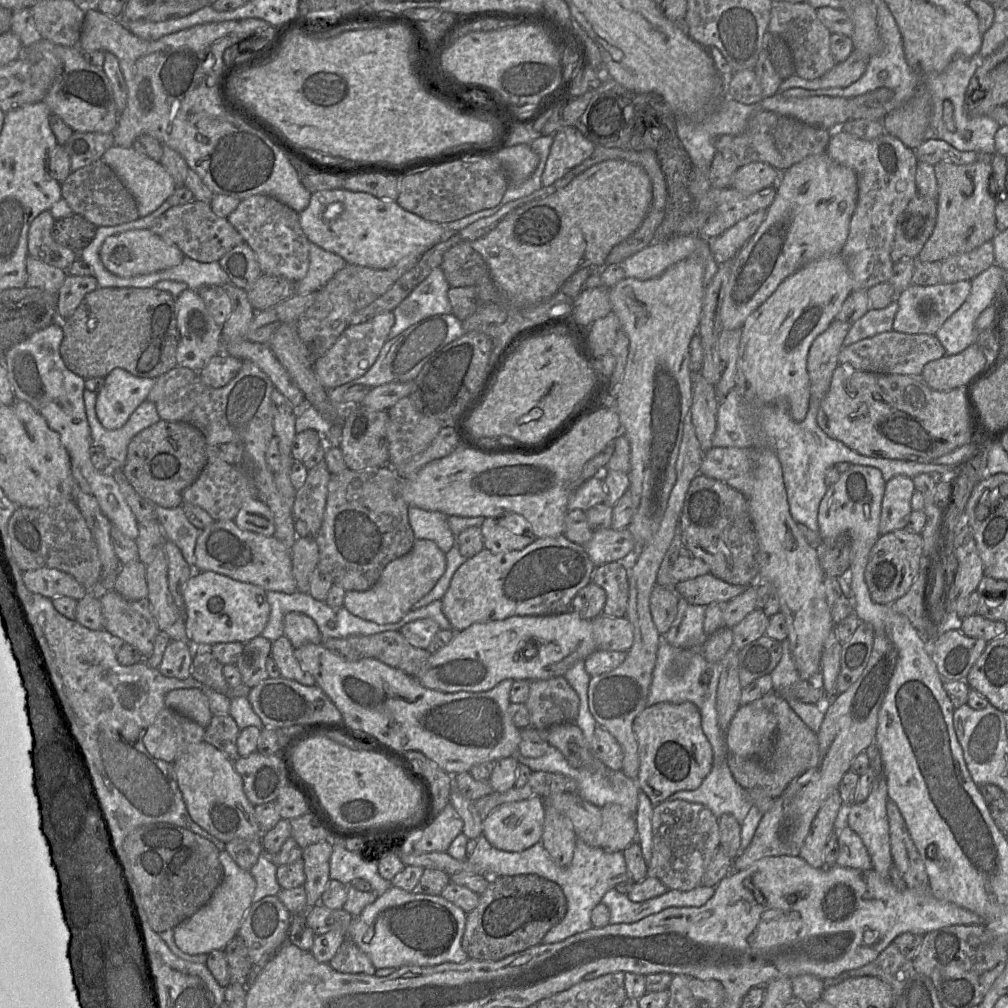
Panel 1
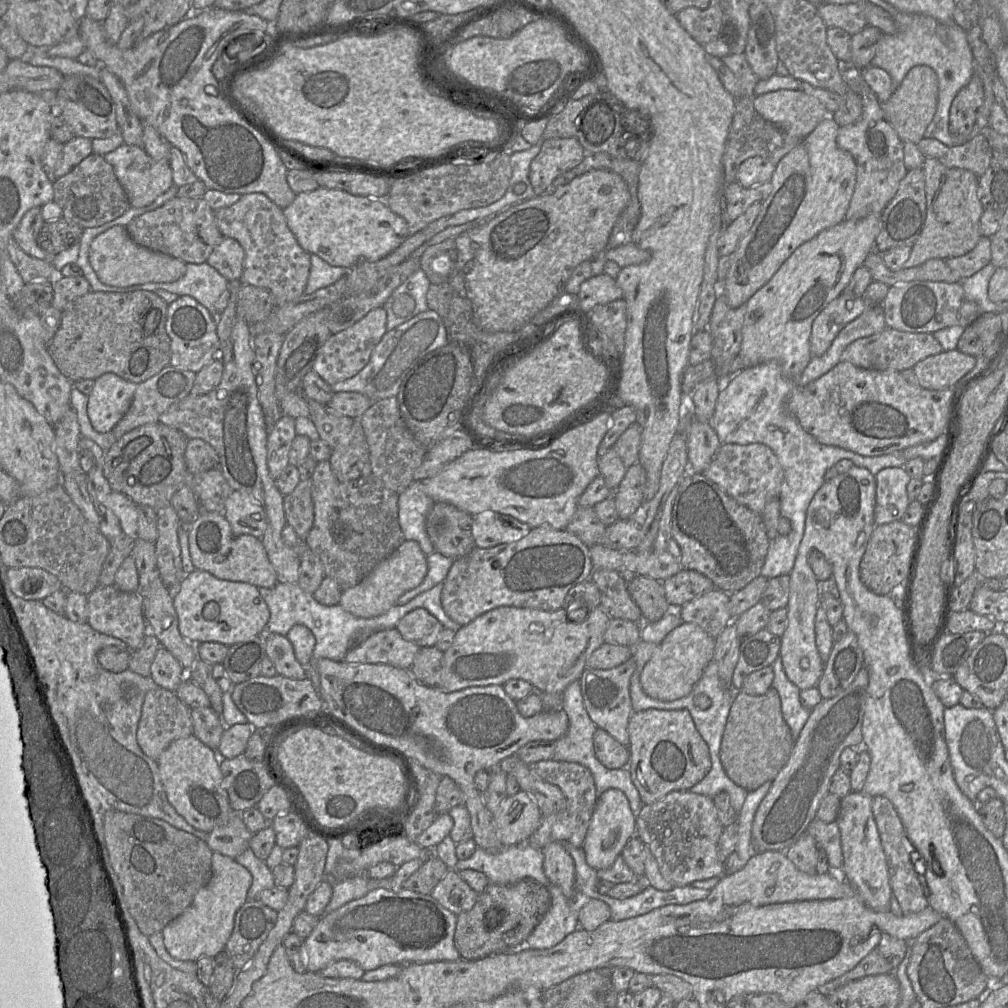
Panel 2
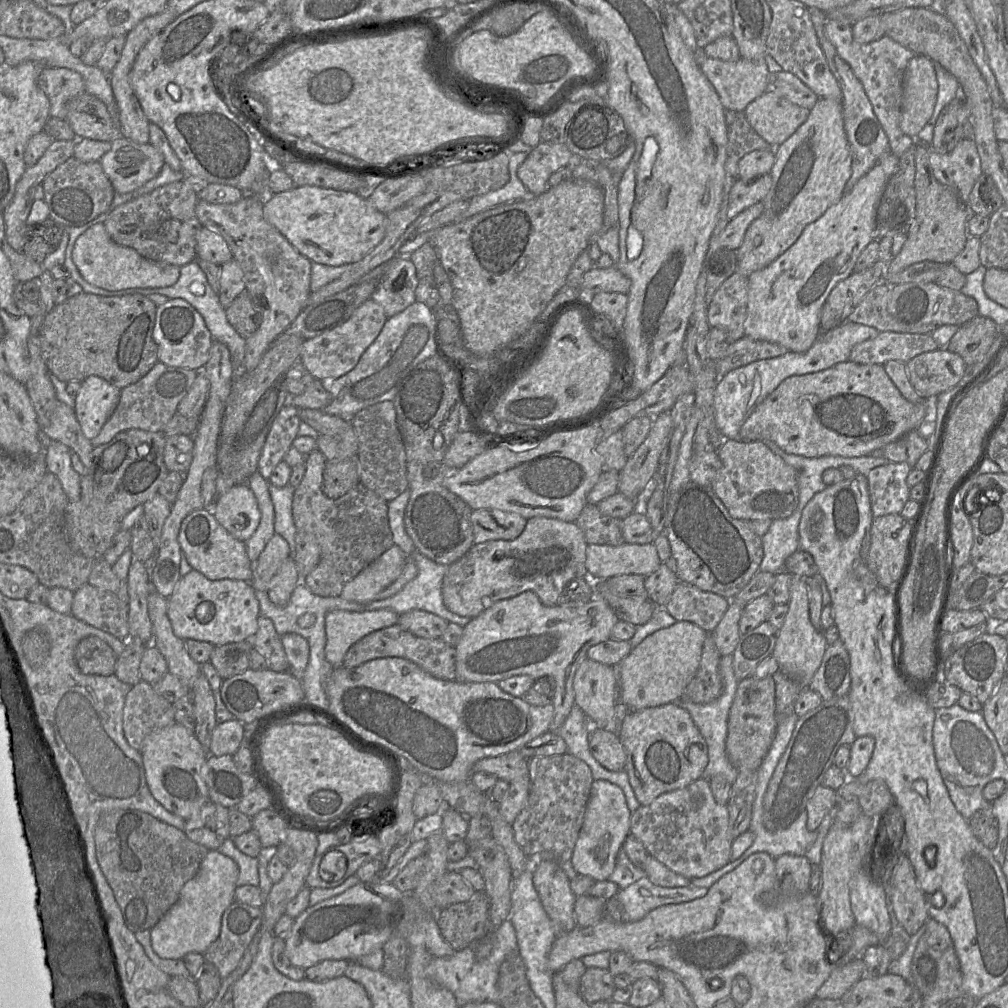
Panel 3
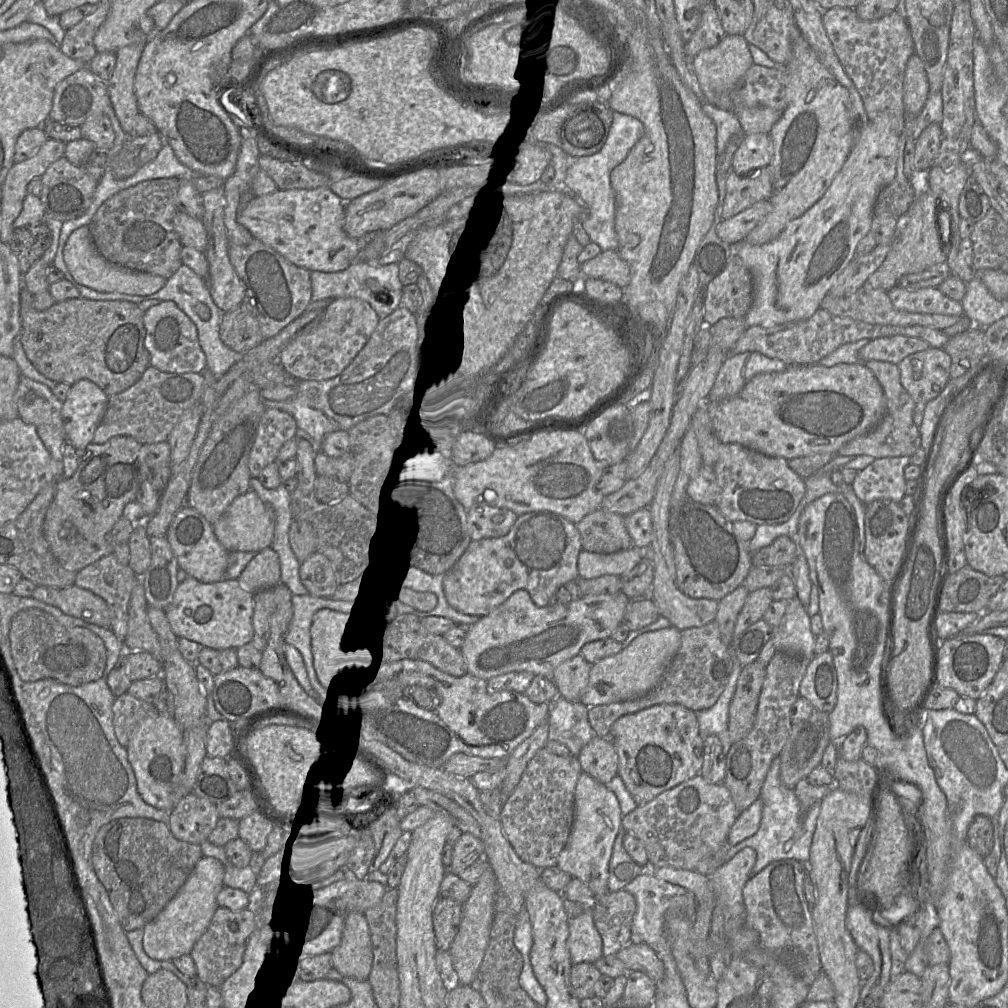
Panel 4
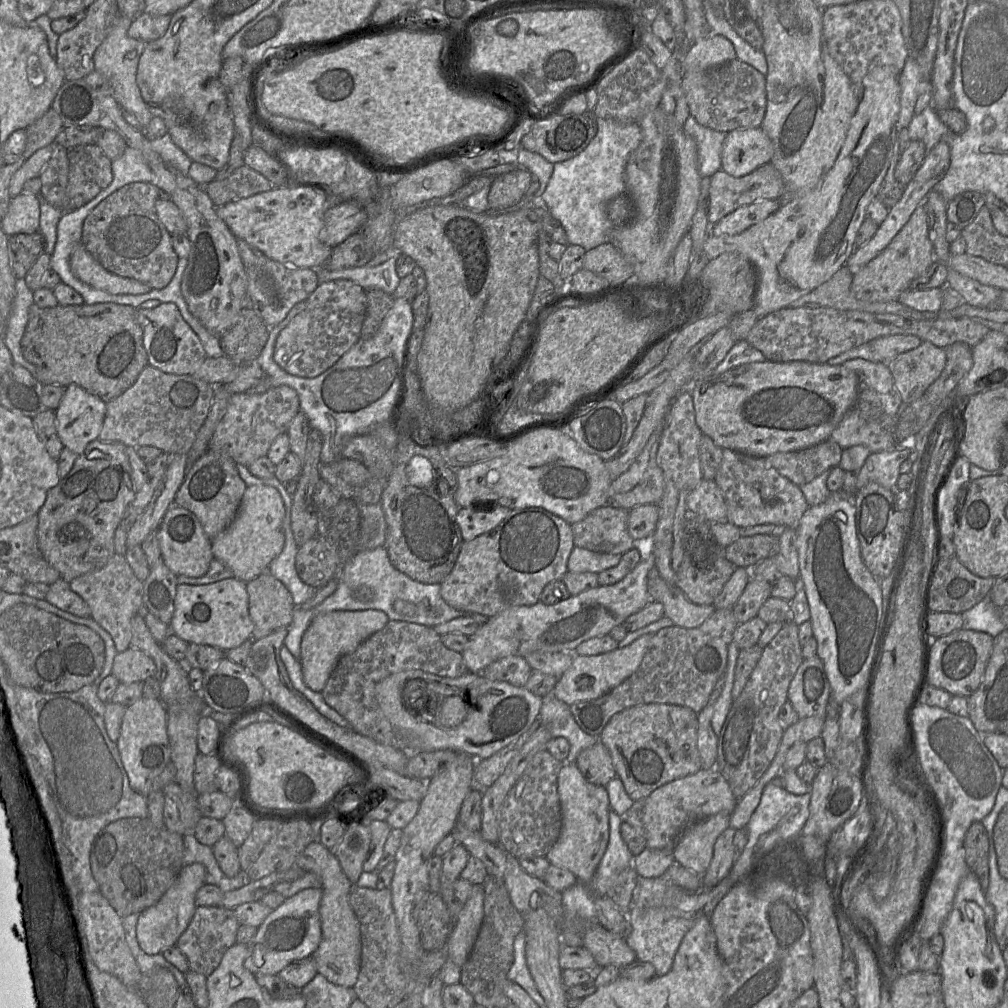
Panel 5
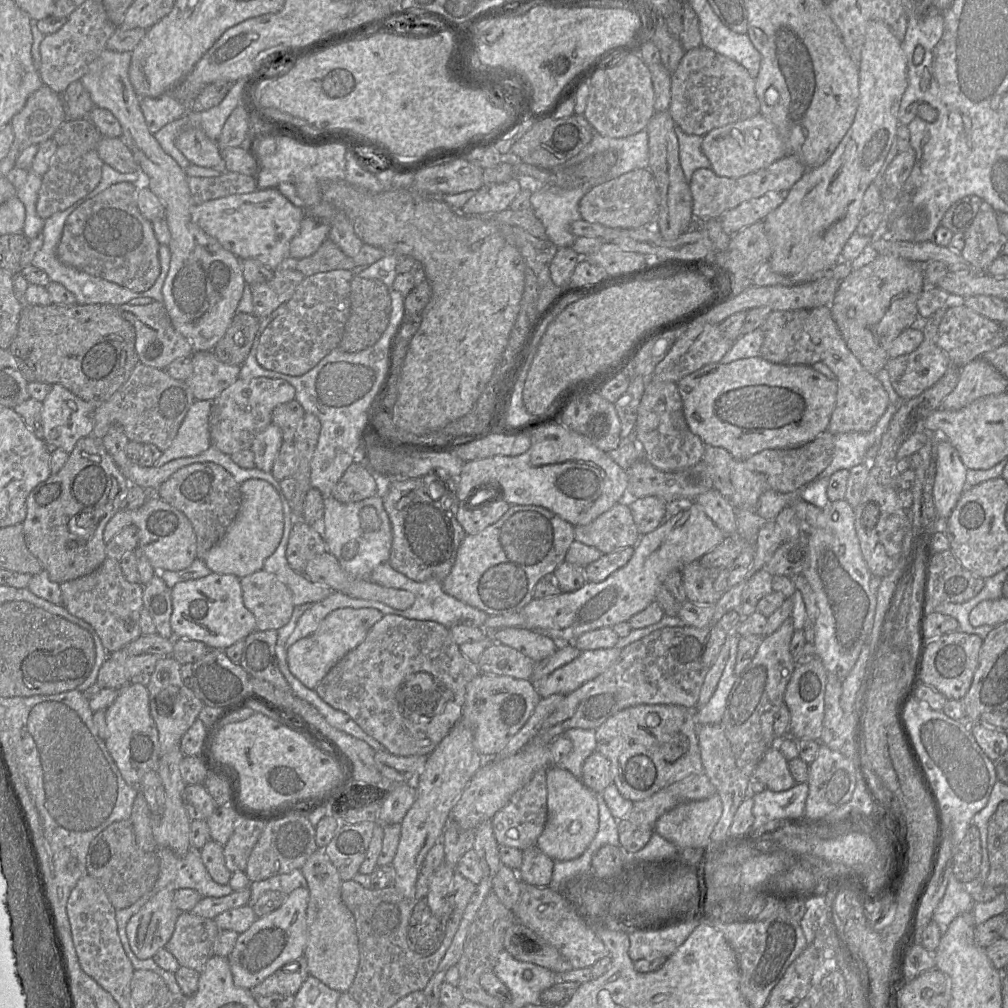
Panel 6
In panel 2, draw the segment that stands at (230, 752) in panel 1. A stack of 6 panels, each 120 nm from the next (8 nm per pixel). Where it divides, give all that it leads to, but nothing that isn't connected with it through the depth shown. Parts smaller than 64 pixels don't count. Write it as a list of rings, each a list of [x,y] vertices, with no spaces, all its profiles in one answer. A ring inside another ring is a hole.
[[[211,707],[191,708],[193,735],[202,743],[216,750],[226,728],[222,718]]]

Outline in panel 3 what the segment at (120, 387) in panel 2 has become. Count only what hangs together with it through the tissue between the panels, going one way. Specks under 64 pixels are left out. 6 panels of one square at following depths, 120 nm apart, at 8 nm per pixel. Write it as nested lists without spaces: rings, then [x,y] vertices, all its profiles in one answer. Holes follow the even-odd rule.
[[[90,376],[81,382],[75,397],[74,413],[84,436],[93,440],[115,410],[121,390],[101,377]]]

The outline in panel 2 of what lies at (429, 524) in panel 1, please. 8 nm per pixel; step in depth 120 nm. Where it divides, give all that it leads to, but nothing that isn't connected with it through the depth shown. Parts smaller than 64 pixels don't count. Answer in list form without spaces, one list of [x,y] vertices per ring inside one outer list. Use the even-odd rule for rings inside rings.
[[[413,481],[399,495],[398,518],[406,541],[419,543],[423,553],[435,553],[435,549],[426,531],[426,519],[435,502],[423,492],[423,483]]]

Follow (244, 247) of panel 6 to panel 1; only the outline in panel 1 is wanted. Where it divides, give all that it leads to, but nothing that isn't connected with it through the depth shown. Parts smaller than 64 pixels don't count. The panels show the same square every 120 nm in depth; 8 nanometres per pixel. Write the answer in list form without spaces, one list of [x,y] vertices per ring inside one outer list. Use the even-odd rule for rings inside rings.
[[[346,189],[321,190],[311,193],[309,205],[299,213],[301,228],[307,239],[322,249],[341,256],[348,264],[374,269],[387,269],[408,255],[422,255],[442,241],[445,226],[427,221],[403,209],[394,200],[384,200],[365,192]]]

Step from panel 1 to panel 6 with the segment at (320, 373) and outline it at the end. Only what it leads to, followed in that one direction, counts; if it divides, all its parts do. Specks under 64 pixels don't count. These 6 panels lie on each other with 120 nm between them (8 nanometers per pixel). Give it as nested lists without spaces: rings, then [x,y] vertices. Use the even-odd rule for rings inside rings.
[[[331,270],[327,272],[319,272],[314,275],[305,277],[301,281],[301,283],[296,287],[292,297],[283,304],[281,304],[280,307],[276,309],[276,311],[273,314],[270,315],[271,321],[265,327],[265,329],[263,330],[263,332],[259,337],[259,344],[257,346],[257,351],[256,351],[256,360],[258,364],[267,370],[280,372],[290,376],[300,376],[311,370],[330,351],[337,348],[344,331],[344,326],[347,322],[350,313],[349,295],[350,295],[350,283],[353,277],[354,273],[353,271],[350,270]]]

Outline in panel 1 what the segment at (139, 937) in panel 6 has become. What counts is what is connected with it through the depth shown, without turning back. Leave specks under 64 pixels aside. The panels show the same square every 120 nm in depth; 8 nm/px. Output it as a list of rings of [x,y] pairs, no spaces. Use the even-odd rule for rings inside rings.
[[[220,851],[219,860],[224,877],[213,896],[207,904],[173,929],[176,945],[190,955],[224,950],[238,936],[244,916],[253,903],[256,881],[251,872],[241,868],[227,851]]]

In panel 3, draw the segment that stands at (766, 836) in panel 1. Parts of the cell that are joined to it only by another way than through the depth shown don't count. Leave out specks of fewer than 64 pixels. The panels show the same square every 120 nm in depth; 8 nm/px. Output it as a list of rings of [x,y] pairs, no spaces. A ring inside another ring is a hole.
[[[847,694],[822,701],[817,708],[798,718],[764,796],[762,822],[768,831],[777,832],[788,828],[797,816],[806,810],[808,800],[823,783],[826,771],[834,765],[838,748],[842,745],[850,746],[857,738],[853,723],[854,713]]]

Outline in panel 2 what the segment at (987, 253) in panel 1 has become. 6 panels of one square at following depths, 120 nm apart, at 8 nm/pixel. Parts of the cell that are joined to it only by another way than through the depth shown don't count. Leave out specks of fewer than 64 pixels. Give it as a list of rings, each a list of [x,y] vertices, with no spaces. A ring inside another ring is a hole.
[[[982,236],[976,246],[962,256],[943,260],[945,260],[949,268],[958,274],[960,278],[968,278],[990,263],[990,237]]]

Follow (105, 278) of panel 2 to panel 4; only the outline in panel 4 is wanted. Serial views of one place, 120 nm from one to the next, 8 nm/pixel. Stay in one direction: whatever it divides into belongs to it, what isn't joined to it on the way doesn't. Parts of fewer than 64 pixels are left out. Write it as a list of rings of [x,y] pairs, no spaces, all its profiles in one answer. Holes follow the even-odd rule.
[[[82,226],[70,235],[64,247],[63,257],[77,283],[100,293],[146,296],[158,292],[167,281],[161,276],[131,270],[107,261],[96,250],[88,226]]]

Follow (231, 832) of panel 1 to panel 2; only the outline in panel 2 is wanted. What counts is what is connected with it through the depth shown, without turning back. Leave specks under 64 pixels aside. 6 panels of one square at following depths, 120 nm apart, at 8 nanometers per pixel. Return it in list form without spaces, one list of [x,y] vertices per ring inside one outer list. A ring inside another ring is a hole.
[[[194,735],[173,741],[157,759],[169,803],[191,826],[206,833],[225,825],[235,812],[223,788],[220,760],[216,750],[206,746]]]

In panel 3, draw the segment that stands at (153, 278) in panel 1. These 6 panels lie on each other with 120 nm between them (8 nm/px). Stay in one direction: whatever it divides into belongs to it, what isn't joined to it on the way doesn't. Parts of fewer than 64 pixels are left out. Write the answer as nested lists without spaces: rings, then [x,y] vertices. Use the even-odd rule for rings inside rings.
[[[196,261],[182,266],[180,268],[180,276],[178,281],[170,287],[144,289],[134,288],[133,291],[135,291],[135,294],[141,294],[144,296],[149,296],[150,294],[160,294],[169,299],[180,298],[190,303],[203,317],[213,341],[220,342],[228,348],[233,365],[236,367],[236,374],[241,374],[242,365],[245,359],[245,338],[239,335],[228,322],[225,310],[221,306],[217,293],[208,283],[206,275]]]

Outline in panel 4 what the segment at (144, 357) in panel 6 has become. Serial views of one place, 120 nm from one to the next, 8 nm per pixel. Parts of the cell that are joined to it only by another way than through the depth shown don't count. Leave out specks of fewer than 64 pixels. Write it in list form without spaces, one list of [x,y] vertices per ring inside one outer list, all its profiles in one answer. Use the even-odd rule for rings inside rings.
[[[161,301],[144,312],[145,348],[150,353],[150,365],[162,372],[183,374],[203,373],[206,357],[200,346],[196,325],[173,301]]]

